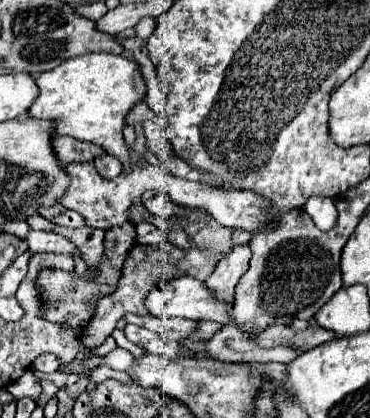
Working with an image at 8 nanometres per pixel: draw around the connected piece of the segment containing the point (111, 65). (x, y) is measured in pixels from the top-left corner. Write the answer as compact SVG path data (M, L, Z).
M93 52L69 58L55 70L41 72L35 82L39 88L39 96L29 108L31 118L51 120L55 122L57 134L97 144L105 148L105 152L115 154L123 162L125 172L131 168L131 162L127 162L129 152L123 140L123 126L127 112L137 100L145 96L145 82L135 60L107 52Z

